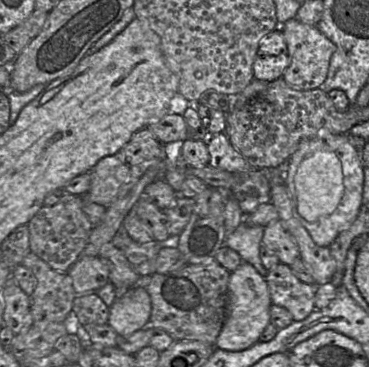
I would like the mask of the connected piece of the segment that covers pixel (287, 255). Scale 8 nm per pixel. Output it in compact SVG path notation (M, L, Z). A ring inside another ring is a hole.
M280 220L270 222L264 228L262 243L276 254L282 264L290 266L295 259L300 257L300 250L294 237Z

